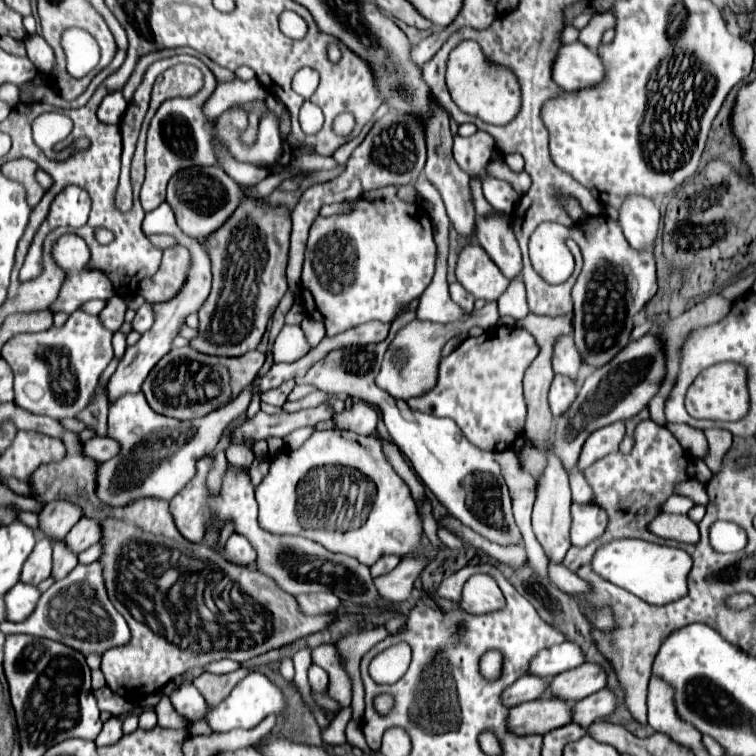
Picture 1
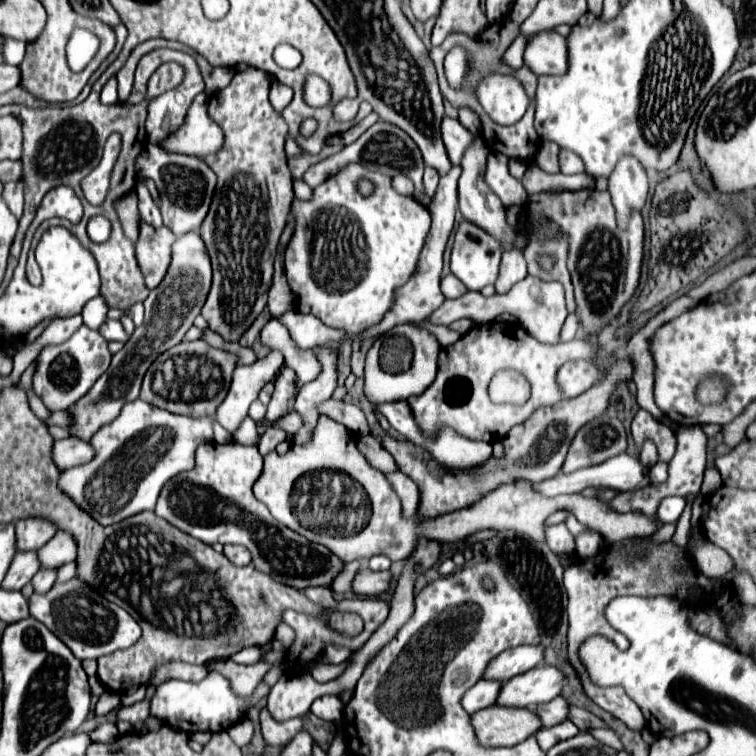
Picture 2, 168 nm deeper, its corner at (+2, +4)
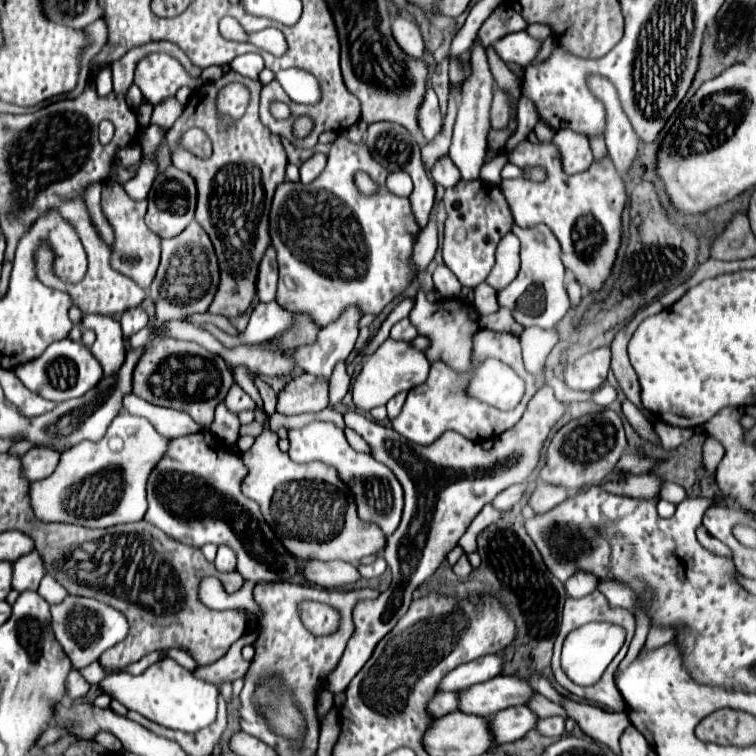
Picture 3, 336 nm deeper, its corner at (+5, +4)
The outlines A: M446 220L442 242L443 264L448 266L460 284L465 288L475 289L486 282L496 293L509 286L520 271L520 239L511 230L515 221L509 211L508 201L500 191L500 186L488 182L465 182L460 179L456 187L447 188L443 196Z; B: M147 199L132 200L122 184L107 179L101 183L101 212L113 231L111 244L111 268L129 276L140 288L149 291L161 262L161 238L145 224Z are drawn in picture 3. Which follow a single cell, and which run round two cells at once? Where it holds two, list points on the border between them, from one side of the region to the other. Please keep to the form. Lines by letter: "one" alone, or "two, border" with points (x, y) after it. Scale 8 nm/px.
A: two, border (510, 231), (497, 243), (494, 262), (485, 281)
B: one

